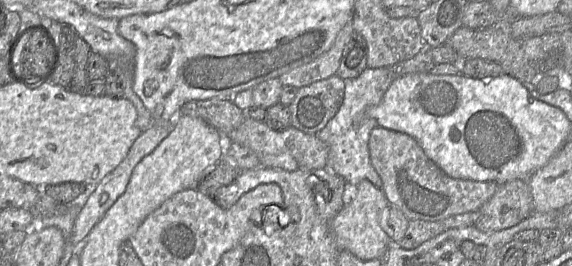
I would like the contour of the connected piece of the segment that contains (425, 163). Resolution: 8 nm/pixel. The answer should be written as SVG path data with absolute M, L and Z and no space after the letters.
M380 126L373 128L369 137L368 149L371 164L382 180L381 189L389 204L400 210L409 221L438 222L454 215L477 212L494 195L498 187L494 182L462 180L448 176L427 157L414 138L401 132Z

